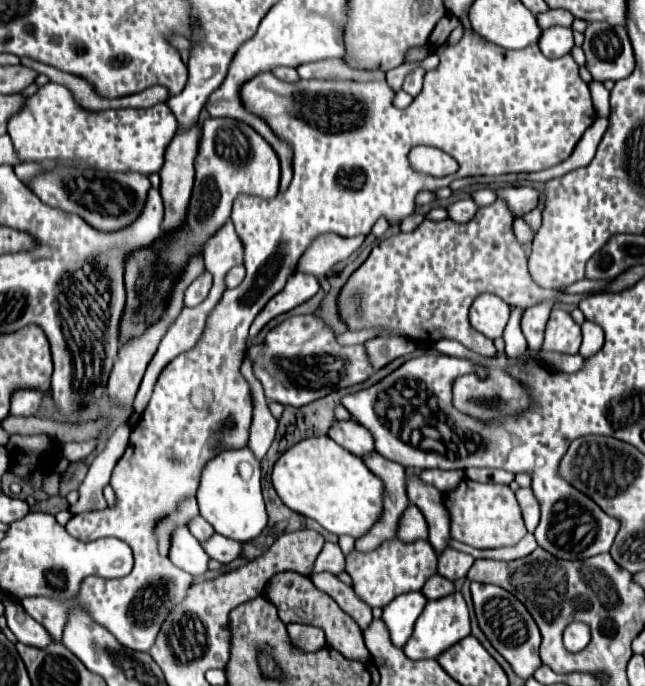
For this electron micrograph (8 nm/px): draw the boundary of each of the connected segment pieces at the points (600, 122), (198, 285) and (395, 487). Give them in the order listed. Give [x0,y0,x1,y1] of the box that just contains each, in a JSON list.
[[492,118,608,182],[184,272,212,306],[362,452,408,552]]

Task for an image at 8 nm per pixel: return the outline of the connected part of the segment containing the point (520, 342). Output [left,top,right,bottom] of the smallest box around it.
[504,308,526,358]

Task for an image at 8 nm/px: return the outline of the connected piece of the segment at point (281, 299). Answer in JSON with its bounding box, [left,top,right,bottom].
[250,272,320,336]

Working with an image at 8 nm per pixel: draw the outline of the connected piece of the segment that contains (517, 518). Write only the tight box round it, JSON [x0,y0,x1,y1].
[444,478,526,546]

